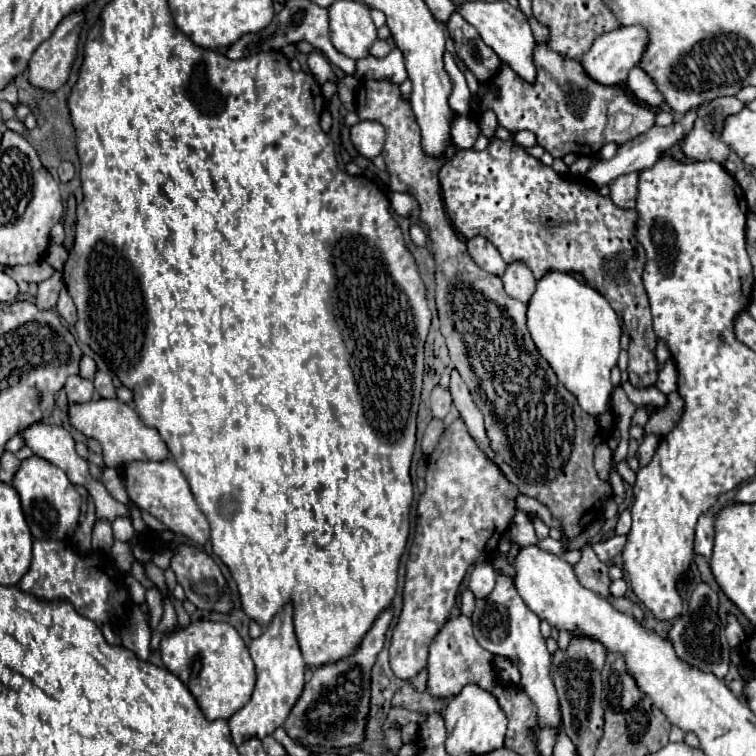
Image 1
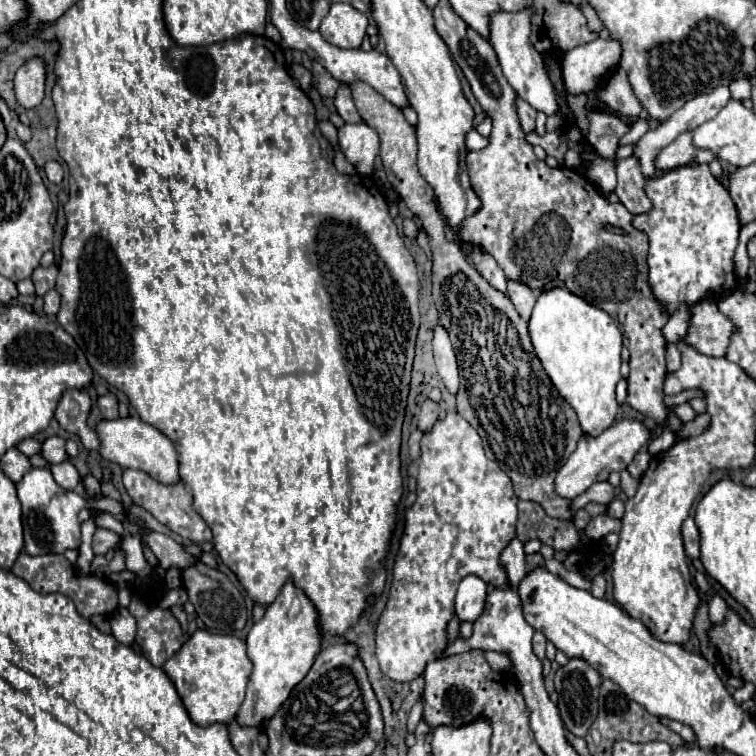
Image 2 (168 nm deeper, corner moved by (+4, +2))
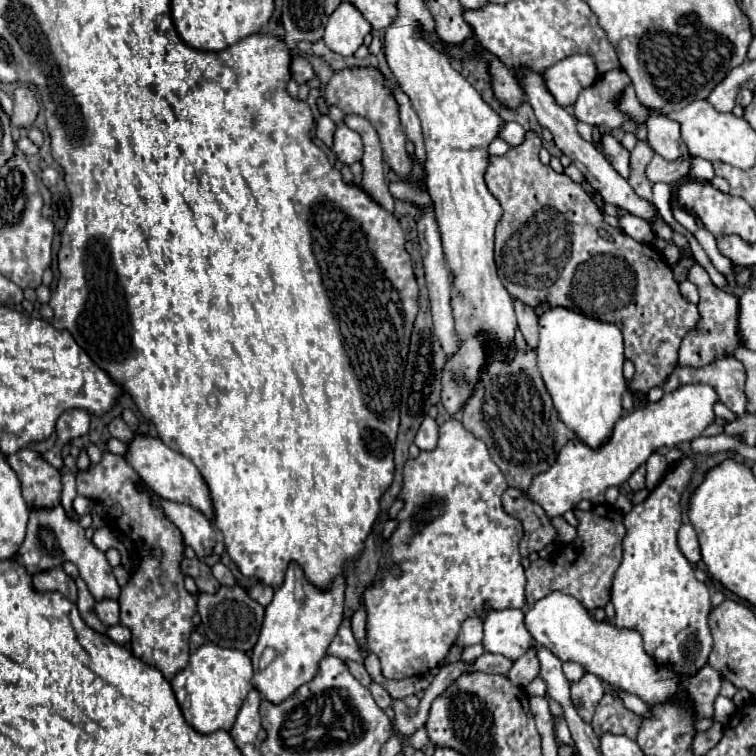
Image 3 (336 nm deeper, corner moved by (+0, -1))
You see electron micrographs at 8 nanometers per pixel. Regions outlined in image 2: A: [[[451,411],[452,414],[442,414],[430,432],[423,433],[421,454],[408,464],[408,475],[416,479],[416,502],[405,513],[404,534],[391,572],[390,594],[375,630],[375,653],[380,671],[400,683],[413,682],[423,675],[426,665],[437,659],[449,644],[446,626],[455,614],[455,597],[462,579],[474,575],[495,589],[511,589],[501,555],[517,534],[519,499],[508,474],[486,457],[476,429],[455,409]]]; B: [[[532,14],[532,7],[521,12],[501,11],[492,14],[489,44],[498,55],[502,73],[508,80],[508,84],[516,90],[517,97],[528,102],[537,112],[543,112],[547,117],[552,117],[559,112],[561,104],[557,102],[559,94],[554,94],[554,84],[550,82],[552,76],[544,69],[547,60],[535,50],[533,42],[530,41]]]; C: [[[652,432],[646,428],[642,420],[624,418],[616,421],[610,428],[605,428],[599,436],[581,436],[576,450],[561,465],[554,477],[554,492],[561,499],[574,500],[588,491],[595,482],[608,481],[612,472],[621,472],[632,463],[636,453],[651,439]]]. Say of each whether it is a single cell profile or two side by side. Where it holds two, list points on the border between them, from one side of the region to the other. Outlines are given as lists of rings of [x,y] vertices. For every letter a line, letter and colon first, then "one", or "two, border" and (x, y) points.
A: one
B: one
C: one

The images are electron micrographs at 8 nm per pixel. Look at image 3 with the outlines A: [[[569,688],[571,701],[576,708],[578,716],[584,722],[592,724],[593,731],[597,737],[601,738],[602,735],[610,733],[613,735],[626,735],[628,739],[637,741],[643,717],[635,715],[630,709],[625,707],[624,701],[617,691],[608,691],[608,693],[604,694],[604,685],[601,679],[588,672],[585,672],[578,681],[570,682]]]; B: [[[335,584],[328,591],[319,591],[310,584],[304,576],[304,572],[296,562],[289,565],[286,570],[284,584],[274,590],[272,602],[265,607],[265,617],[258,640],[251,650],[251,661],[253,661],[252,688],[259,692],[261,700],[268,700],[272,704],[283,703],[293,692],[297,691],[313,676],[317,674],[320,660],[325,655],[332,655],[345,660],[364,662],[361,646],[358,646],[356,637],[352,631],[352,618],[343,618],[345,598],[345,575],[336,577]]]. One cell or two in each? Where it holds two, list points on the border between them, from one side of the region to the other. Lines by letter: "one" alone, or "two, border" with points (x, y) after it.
A: two, border (604, 694), (595, 706), (591, 723)
B: two, border (343, 618), (336, 633), (327, 645), (326, 654)

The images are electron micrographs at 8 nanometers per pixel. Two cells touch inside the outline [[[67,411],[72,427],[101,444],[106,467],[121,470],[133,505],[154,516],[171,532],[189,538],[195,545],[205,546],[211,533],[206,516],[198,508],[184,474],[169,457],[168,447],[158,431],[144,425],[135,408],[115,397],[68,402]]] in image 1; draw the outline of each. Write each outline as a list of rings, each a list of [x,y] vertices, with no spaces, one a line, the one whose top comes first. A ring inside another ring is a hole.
[[[115,398],[90,399],[87,402],[68,402],[69,423],[78,432],[97,440],[103,448],[106,467],[122,470],[125,462],[134,460],[159,461],[169,457],[168,447],[160,438],[158,431],[142,423],[136,409]]]
[[[168,457],[159,461],[134,460],[125,462],[121,474],[128,497],[133,505],[154,516],[171,532],[189,538],[195,545],[205,546],[206,541],[209,540],[211,528],[206,516],[198,508],[188,481],[174,463],[174,459]]]

